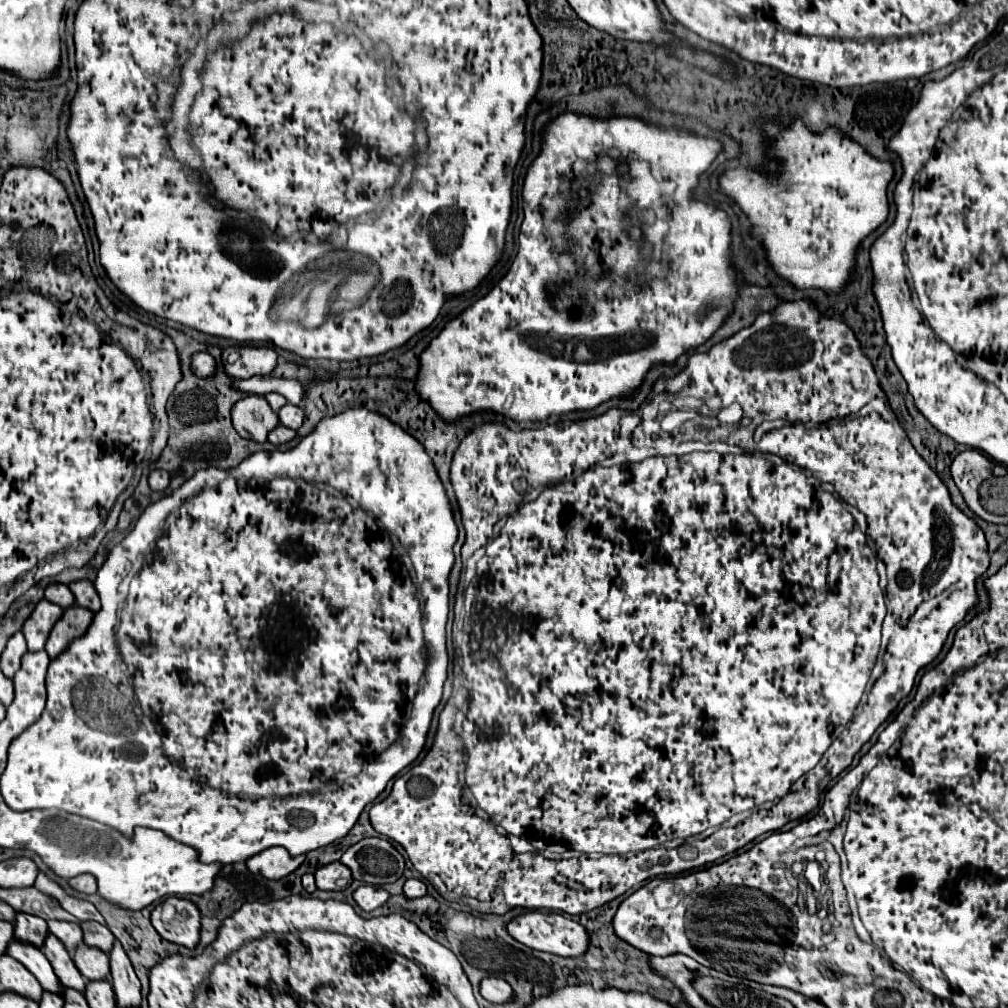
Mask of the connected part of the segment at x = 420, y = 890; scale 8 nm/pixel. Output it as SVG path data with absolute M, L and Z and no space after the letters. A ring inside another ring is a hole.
M407 879L405 881L405 887L403 887L403 893L409 897L409 899L417 899L417 897L425 897L427 895L427 887L423 881L419 879Z

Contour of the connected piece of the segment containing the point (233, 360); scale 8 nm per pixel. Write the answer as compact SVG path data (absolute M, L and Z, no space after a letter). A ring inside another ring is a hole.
M235 347L221 355L223 369L233 379L249 379L253 375L269 375L277 365L277 351L269 347Z

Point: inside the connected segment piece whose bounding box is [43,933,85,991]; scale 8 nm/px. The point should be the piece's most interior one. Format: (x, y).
(63, 965)

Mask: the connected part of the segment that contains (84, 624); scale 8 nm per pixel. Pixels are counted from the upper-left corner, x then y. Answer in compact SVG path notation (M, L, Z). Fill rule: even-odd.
M71 605L71 609L63 611L63 617L59 617L59 621L53 625L45 651L51 659L55 659L73 639L81 637L87 627L91 625L93 613L79 607L79 605Z

